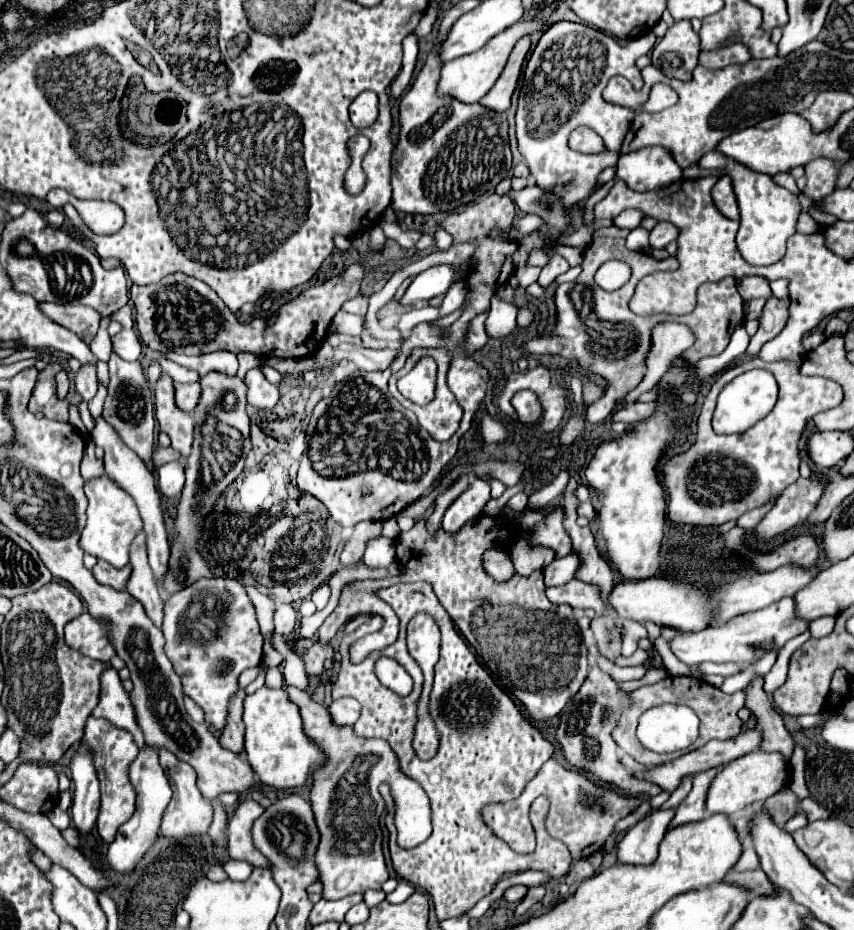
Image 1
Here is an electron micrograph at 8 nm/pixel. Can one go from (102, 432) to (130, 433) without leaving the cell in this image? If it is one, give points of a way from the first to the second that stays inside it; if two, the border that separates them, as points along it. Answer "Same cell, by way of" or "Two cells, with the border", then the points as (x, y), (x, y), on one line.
Two cells, with the border (102, 416), (103, 419), (107, 420), (107, 423), (111, 424), (111, 427), (115, 428), (115, 431), (127, 444), (127, 447), (135, 451), (149, 468)

